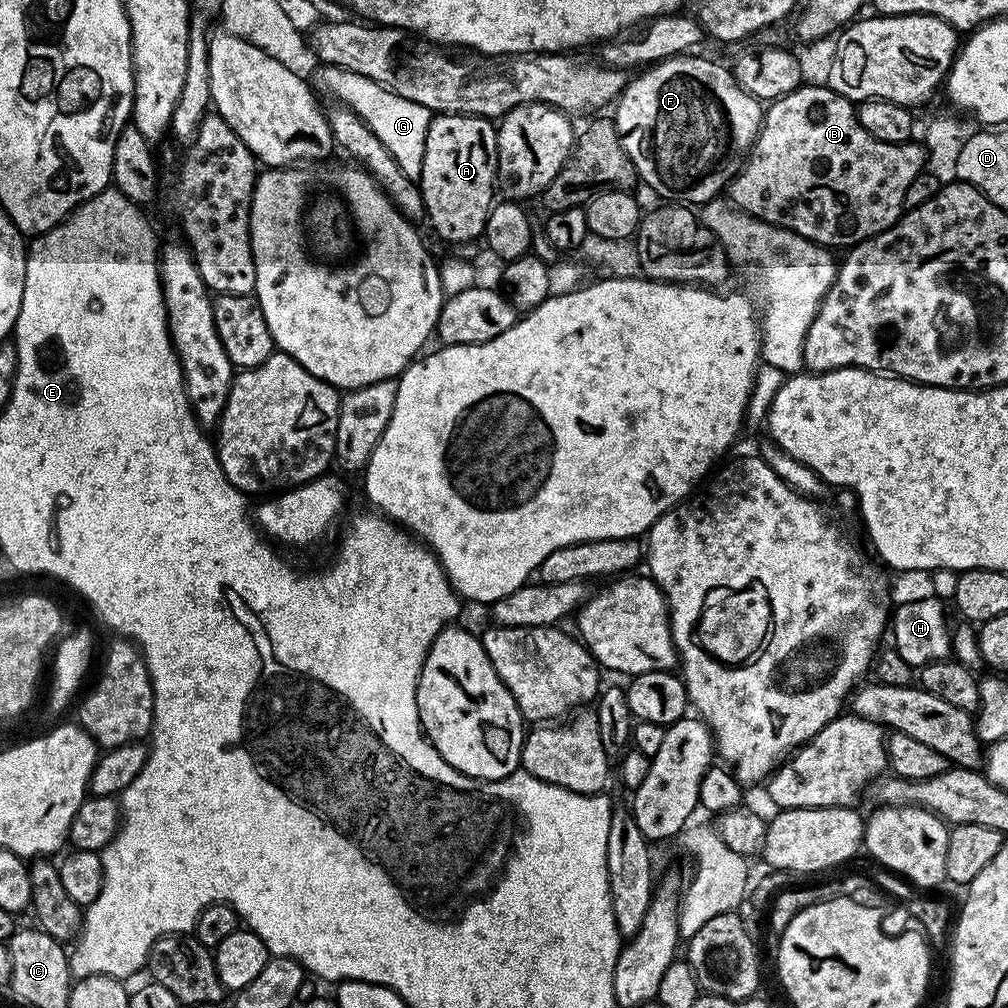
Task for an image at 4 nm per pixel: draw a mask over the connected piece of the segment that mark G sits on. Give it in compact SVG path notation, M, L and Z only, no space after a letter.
M325 64L317 69L315 87L325 88L333 96L333 101L354 110L354 114L358 114L358 118L362 118L362 122L366 122L366 126L374 130L382 146L386 146L386 150L394 154L394 162L402 166L402 174L406 174L406 178L419 181L424 143L434 113L426 106L418 106L418 102L410 102L410 98L398 98L398 94L394 94L378 82L362 78L362 74L354 74L354 70L346 70L333 64Z

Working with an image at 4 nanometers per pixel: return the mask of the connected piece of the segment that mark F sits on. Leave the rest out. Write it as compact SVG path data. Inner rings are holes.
M685 54L682 56L671 56L668 60L662 60L659 64L645 67L639 74L633 75L629 79L628 85L624 87L624 92L620 99L615 101L616 116L614 115L614 123L616 125L616 133L620 135L620 145L625 154L630 158L630 162L636 168L637 177L641 181L645 180L658 195L664 196L665 201L679 202L685 206L703 206L710 200L715 200L727 189L732 180L739 174L741 168L746 163L746 157L752 150L752 144L756 137L760 134L760 123L764 121L765 109L762 107L761 101L750 95L736 81L736 77L732 75L727 67L723 68L720 64L715 64L712 60L707 60L704 56L696 56L700 54Z

